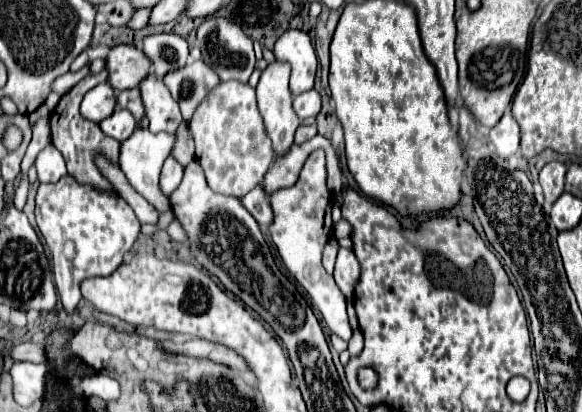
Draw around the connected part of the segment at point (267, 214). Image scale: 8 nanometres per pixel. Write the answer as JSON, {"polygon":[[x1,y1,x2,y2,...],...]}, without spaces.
{"polygon":[[261,183,253,191,249,191,245,197,241,197,241,203,257,219,261,229,269,227,273,223,273,209,269,205,269,195,265,193]]}

